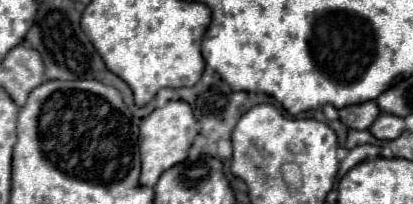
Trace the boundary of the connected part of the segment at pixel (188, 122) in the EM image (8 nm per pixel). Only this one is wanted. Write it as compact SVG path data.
M168 101L164 107L154 109L148 117L142 119L140 139L138 139L138 147L142 155L142 175L140 175L142 185L154 187L166 169L170 169L176 163L182 163L188 157L192 139L198 133L196 125L198 123L192 113L192 107L186 101Z

